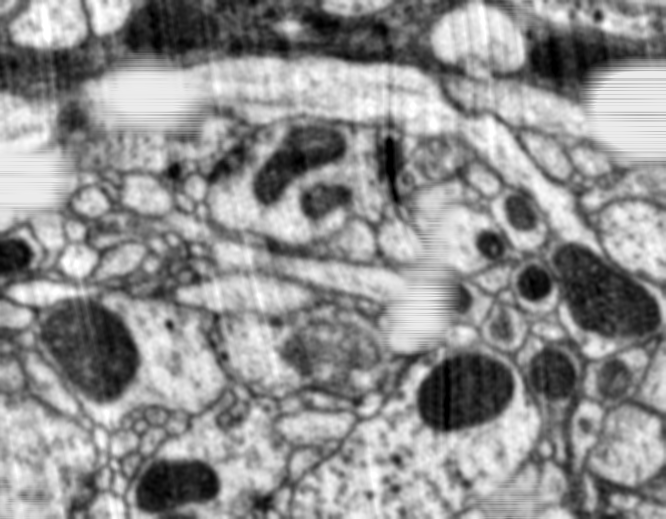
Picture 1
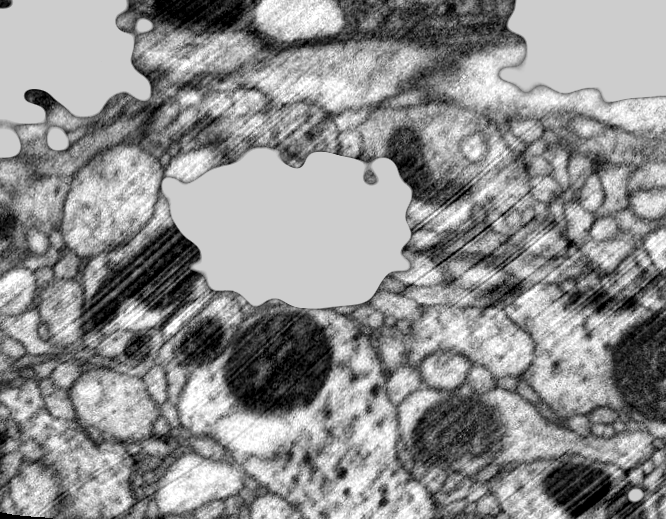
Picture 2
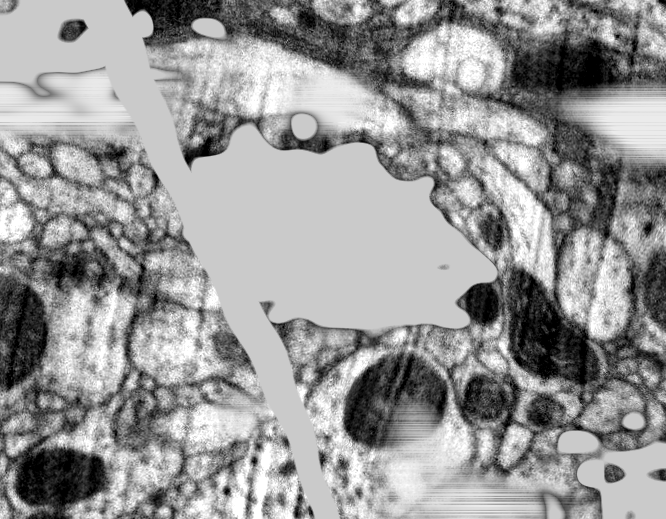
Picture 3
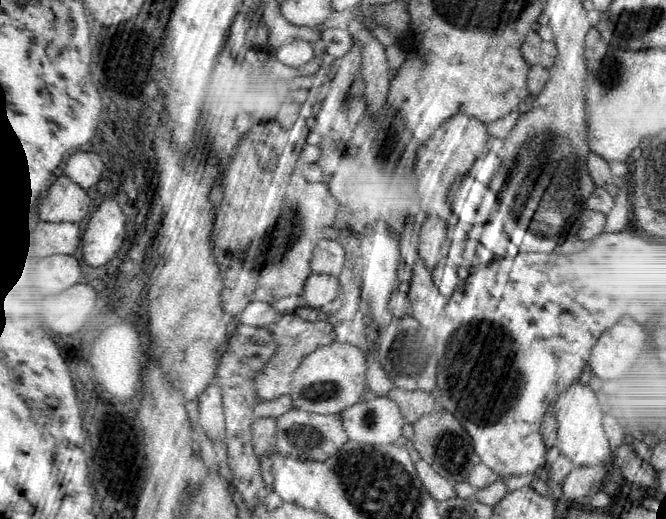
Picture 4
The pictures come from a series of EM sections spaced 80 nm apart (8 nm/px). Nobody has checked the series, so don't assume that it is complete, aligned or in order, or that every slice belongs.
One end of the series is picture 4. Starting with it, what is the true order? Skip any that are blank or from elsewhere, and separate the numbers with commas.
4, 2, 3, 1

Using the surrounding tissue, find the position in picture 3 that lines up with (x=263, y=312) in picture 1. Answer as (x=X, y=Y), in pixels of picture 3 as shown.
(x=181, y=303)

